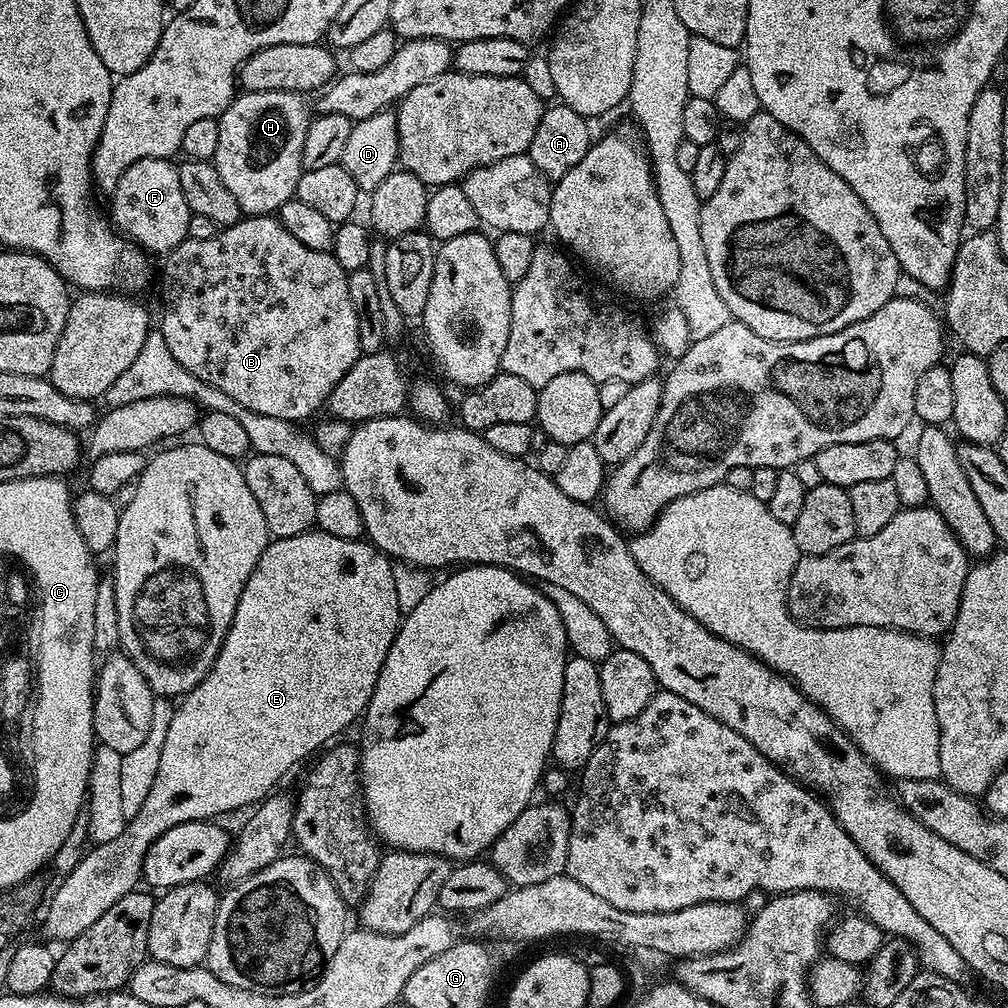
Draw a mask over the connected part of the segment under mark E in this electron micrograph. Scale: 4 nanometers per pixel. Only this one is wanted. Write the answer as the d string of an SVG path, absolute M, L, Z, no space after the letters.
M309 530L297 536L281 536L268 543L262 558L258 558L258 566L254 566L254 574L250 574L242 590L242 598L238 598L230 630L218 650L214 666L208 671L206 678L202 678L202 682L198 682L198 686L194 686L194 690L179 701L178 707L173 711L170 730L166 730L166 742L162 742L162 758L158 758L158 774L154 774L154 786L150 786L150 794L146 794L142 810L138 810L138 814L131 817L124 828L140 844L140 850L150 850L157 838L179 824L195 820L215 821L217 818L224 818L220 816L227 812L236 812L247 804L259 805L295 764L302 763L311 752L319 753L322 744L335 741L339 737L336 735L343 728L350 727L355 720L357 723L363 717L402 619L398 594L394 590L392 566L393 561L364 538L347 540L334 538L334 534L319 530Z

